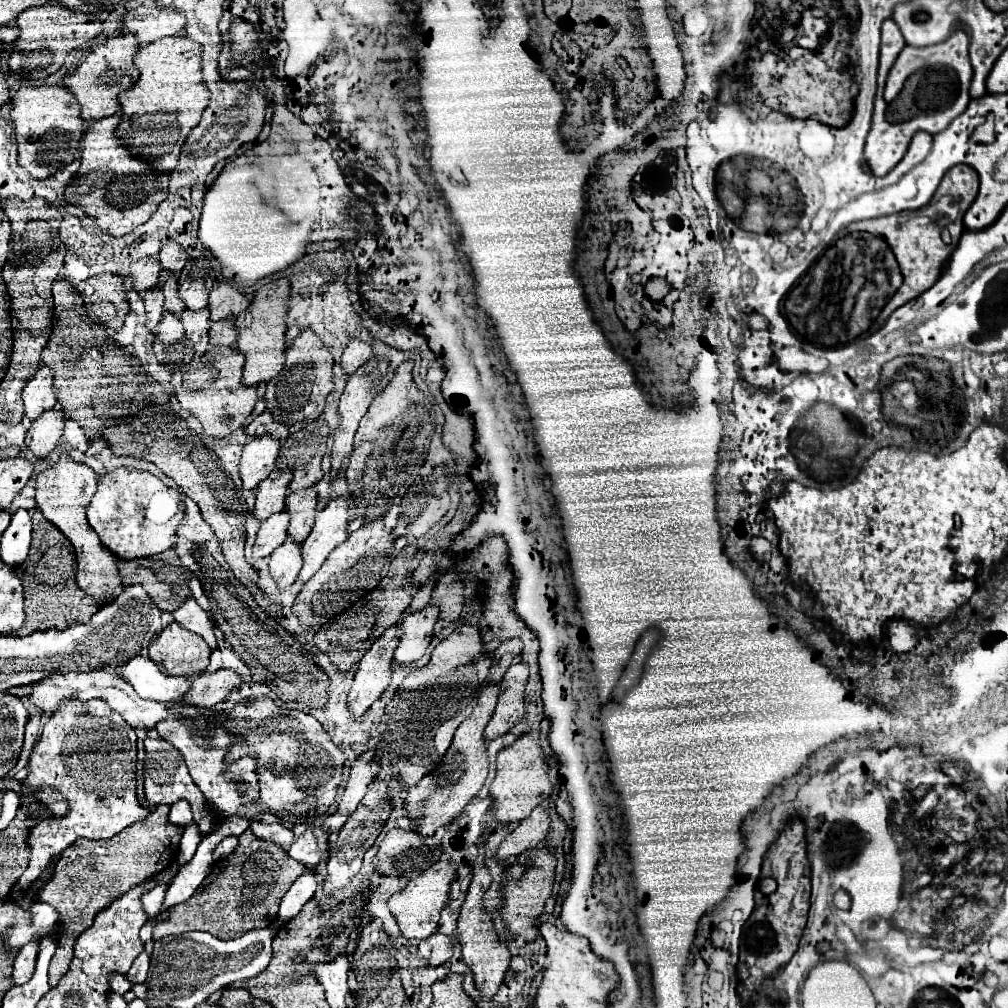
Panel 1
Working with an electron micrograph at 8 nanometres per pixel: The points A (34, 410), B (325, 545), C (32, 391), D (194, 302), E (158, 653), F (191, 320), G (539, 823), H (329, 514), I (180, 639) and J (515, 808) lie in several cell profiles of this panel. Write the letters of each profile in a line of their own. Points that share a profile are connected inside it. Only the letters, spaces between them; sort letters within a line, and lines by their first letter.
A C
B H
D
E I
F
G
J

